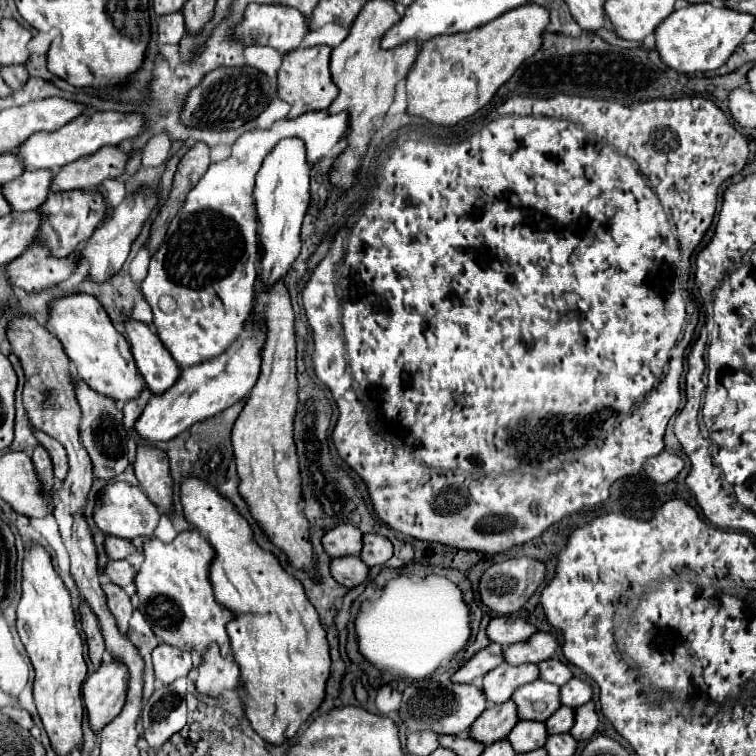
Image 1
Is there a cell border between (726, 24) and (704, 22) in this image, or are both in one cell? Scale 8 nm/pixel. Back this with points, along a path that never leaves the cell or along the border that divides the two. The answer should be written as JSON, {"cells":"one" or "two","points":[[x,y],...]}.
{"cells":"one","points":[[715,20]]}

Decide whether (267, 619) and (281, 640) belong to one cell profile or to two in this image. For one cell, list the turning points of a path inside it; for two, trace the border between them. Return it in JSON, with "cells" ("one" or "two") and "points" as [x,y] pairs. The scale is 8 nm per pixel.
{"cells":"one","points":[[270,630]]}

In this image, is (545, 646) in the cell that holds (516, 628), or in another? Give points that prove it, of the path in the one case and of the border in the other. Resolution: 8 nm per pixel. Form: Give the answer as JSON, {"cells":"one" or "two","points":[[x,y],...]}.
{"cells":"two","points":[[503,647],[512,645],[513,643],[527,641],[527,639],[529,637],[532,637],[533,633],[536,633],[538,630]]}

